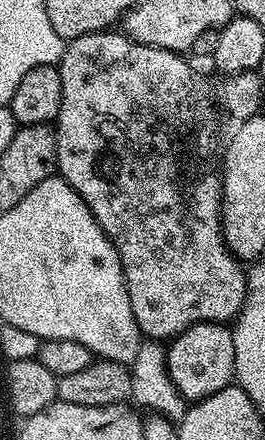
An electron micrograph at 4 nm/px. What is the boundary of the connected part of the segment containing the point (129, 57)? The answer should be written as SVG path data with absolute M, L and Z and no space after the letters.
M116 30L96 31L78 39L68 40L65 51L61 54L59 70L63 81L63 105L59 109L55 120L57 132L57 169L60 178L65 179L83 197L83 201L91 209L95 221L103 229L103 233L115 245L119 253L119 261L125 278L125 288L131 301L131 313L135 313L135 321L139 325L142 336L153 339L172 340L181 332L194 327L197 323L228 324L236 320L242 305L245 304L245 289L247 286L247 271L242 260L238 259L229 246L225 244L225 236L221 234L221 176L217 173L205 171L198 179L188 183L185 180L185 170L189 162L196 157L197 151L205 155L213 143L213 122L218 112L215 103L209 100L209 91L201 87L201 79L193 72L191 64L185 60L184 54L167 49L159 49L151 45L143 45L130 39L124 33Z

